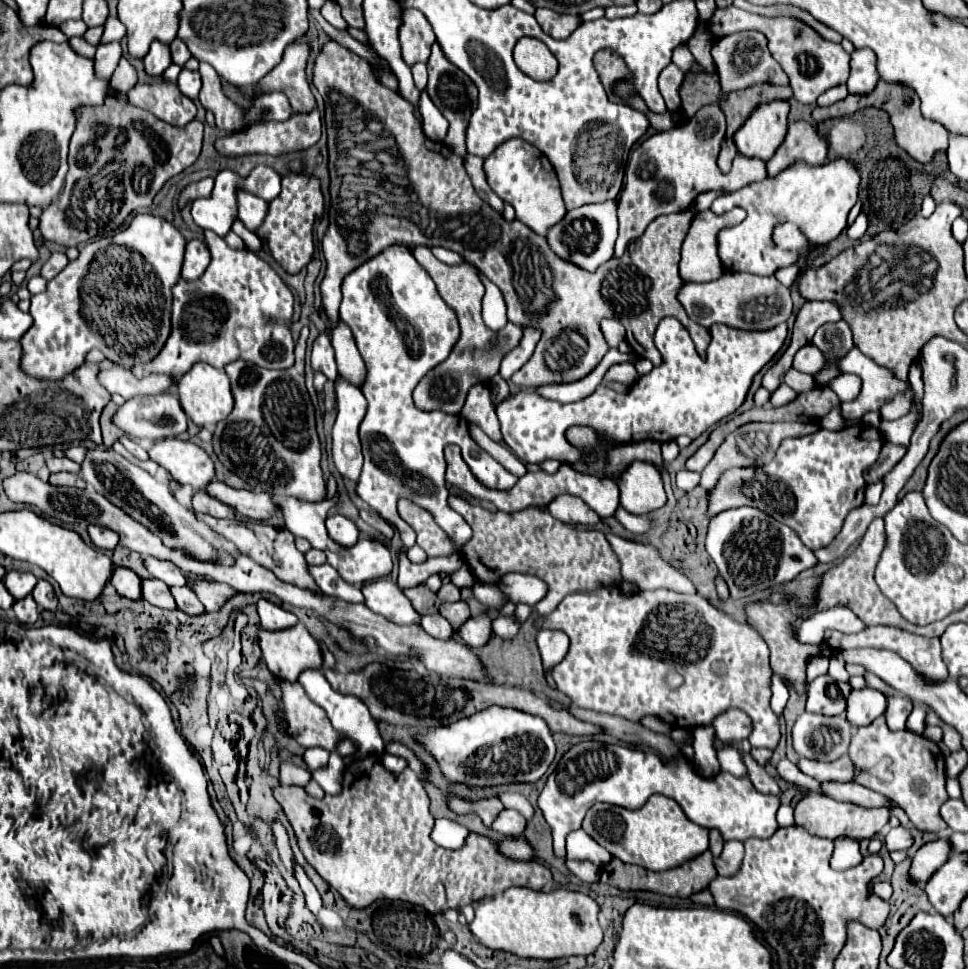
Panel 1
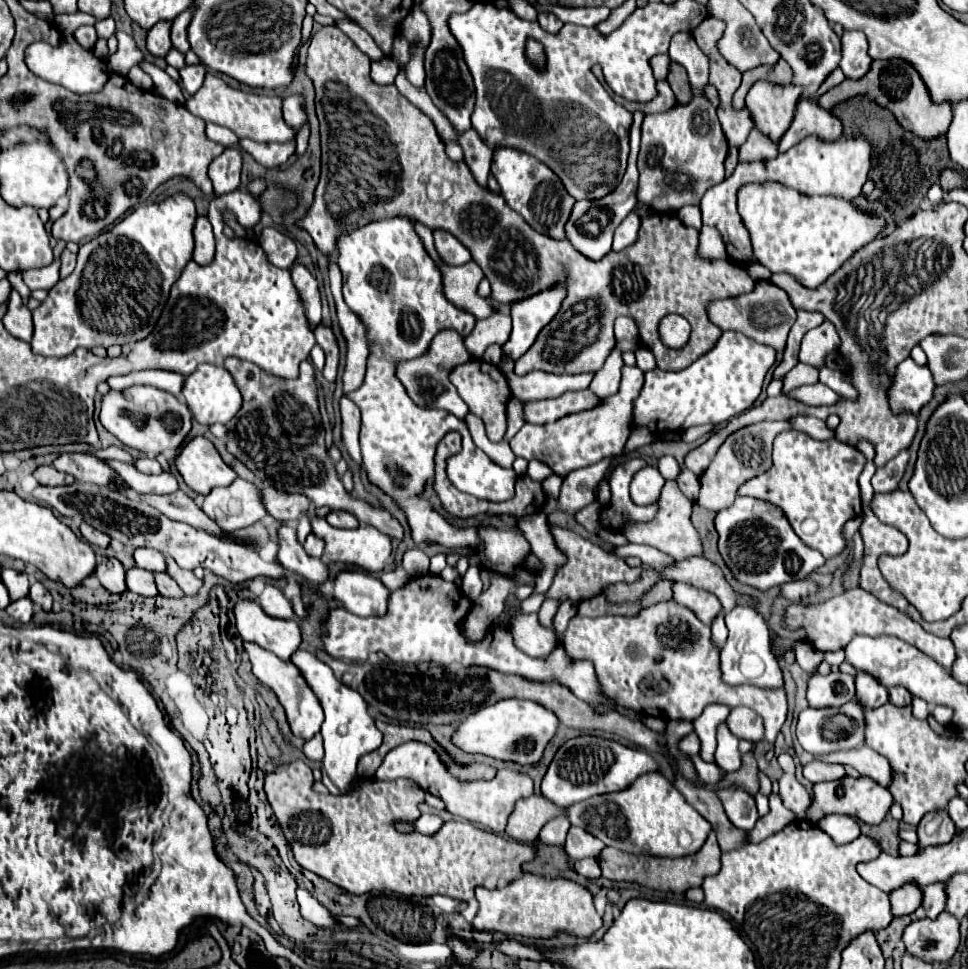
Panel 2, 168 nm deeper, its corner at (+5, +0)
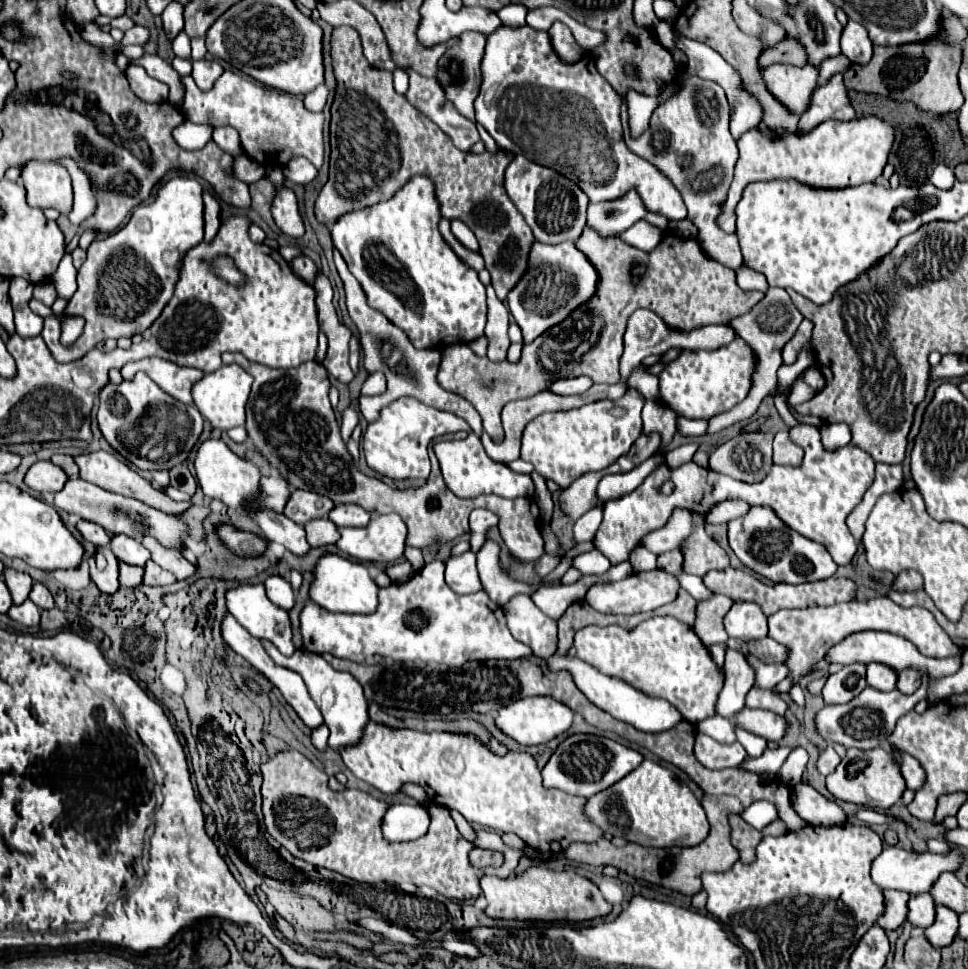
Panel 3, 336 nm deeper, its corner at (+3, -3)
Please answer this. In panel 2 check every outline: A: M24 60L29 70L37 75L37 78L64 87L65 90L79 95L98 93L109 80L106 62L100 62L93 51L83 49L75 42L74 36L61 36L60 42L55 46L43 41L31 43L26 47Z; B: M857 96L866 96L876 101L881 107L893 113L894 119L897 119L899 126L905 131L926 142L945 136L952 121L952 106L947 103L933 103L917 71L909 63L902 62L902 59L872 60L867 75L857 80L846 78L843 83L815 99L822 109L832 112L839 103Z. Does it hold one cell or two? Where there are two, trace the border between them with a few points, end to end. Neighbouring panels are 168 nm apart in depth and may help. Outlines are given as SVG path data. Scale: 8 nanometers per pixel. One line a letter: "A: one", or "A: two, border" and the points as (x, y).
A: one
B: one

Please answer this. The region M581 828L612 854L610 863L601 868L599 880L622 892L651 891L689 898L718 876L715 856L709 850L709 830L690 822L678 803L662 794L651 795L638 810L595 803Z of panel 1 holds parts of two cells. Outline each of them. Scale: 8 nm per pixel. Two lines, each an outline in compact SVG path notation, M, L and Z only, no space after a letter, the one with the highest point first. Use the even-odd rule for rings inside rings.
M662 794L651 795L648 802L638 810L627 810L609 803L595 803L586 813L581 828L595 839L599 846L606 848L613 858L621 859L623 863L642 866L650 871L660 872L682 866L684 862L689 862L709 850L709 830L690 822L678 803Z
M710 850L698 855L695 859L690 859L689 862L684 862L682 866L672 868L666 871L650 871L646 868L630 863L623 863L621 859L612 858L608 865L601 868L600 881L608 883L622 892L636 891L651 891L662 895L689 898L693 893L698 893L708 888L708 884L718 876L715 866L715 856Z

